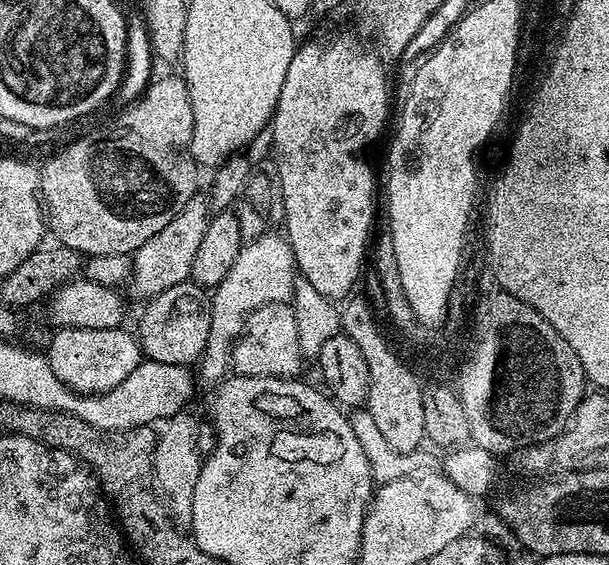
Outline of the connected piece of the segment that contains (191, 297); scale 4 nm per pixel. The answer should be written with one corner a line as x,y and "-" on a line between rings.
185,282
162,290
144,305
138,333
141,353
154,362
195,365
203,357
210,338
212,301
209,293
195,282

